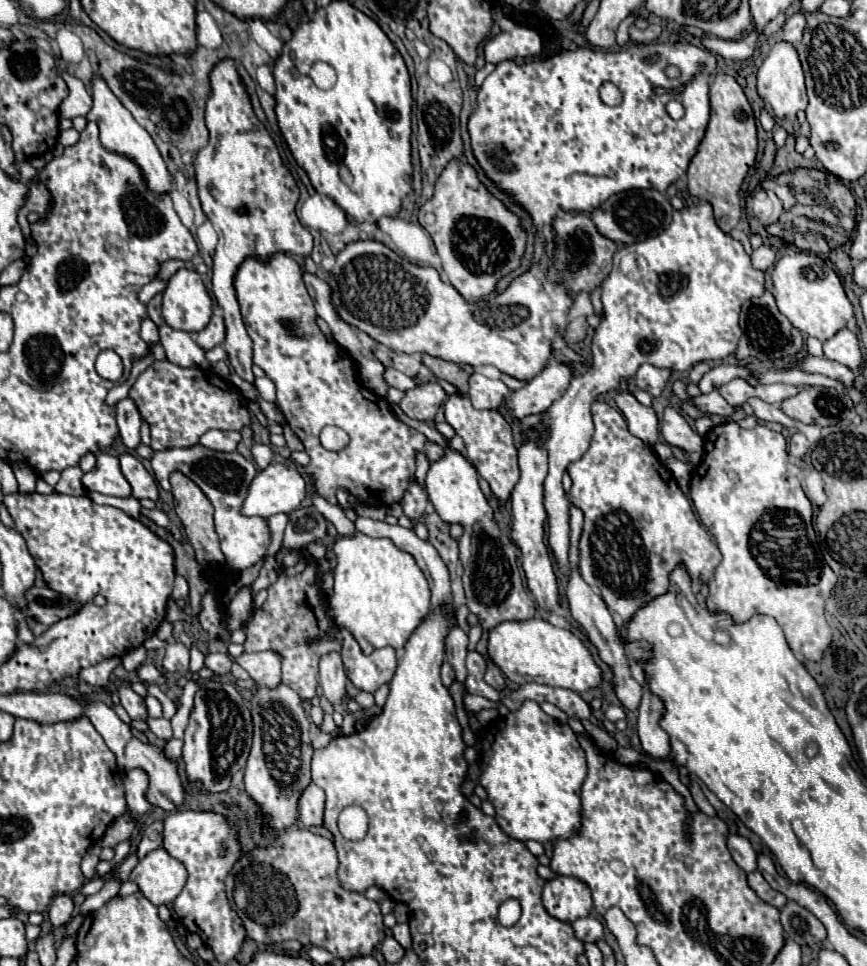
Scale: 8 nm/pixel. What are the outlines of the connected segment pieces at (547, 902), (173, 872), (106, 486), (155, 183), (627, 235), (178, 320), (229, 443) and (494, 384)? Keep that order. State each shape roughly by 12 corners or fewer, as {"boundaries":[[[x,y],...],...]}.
{"boundaries":[[[554,877],[542,903],[566,923],[592,909],[588,887],[572,877]],[[164,849],[148,853],[130,873],[154,905],[184,889],[186,867]],[[100,451],[82,477],[88,491],[128,497],[116,455]],[[100,75],[86,119],[102,145],[136,159],[152,191],[170,191],[170,173],[150,133]],[[656,189],[612,195],[592,211],[616,243],[660,235],[672,221]],[[178,269],[162,293],[170,327],[200,331],[212,299],[194,269]],[[210,429],[200,443],[214,451],[234,451],[238,431]],[[472,373],[468,395],[476,409],[498,409],[508,387]]]}

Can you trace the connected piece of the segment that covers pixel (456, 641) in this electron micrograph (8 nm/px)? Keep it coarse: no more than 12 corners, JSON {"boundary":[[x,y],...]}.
{"boundary":[[452,627],[446,639],[446,661],[456,681],[466,681],[468,635]]}

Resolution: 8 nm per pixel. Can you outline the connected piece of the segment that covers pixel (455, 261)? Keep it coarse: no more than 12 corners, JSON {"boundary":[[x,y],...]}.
{"boundary":[[452,159],[418,211],[466,299],[494,293],[528,231]]}

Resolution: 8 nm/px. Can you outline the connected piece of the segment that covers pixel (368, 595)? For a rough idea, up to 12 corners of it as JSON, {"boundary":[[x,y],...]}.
{"boundary":[[340,537],[328,613],[364,653],[402,649],[430,611],[416,559]]}

